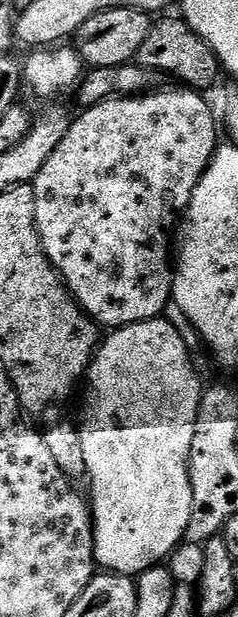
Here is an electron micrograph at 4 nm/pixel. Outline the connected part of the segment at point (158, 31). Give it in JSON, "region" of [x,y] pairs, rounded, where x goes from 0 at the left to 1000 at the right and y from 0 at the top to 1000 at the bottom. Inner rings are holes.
{"region":[[[761,28],[681,29],[634,34],[622,60],[588,71],[576,105],[672,117],[702,128],[735,126],[735,135],[819,147],[853,149],[920,131],[924,102],[891,78]]]}

